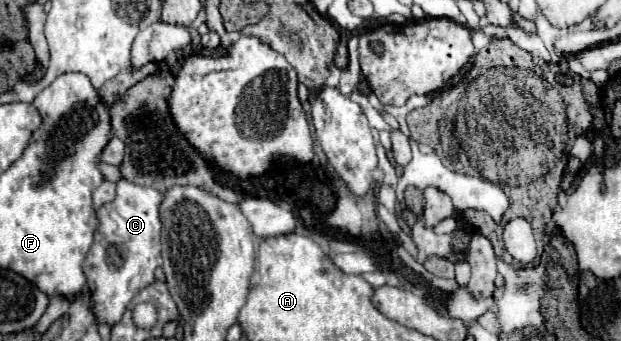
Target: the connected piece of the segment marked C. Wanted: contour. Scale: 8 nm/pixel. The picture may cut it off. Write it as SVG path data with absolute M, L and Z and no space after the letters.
M120 179L114 201L102 205L96 211L98 229L94 243L100 245L94 245L92 255L84 259L84 275L88 281L88 291L92 293L92 305L96 305L98 323L114 325L116 321L120 321L134 295L154 281L154 271L162 265L160 255L162 199L164 195L152 187Z

